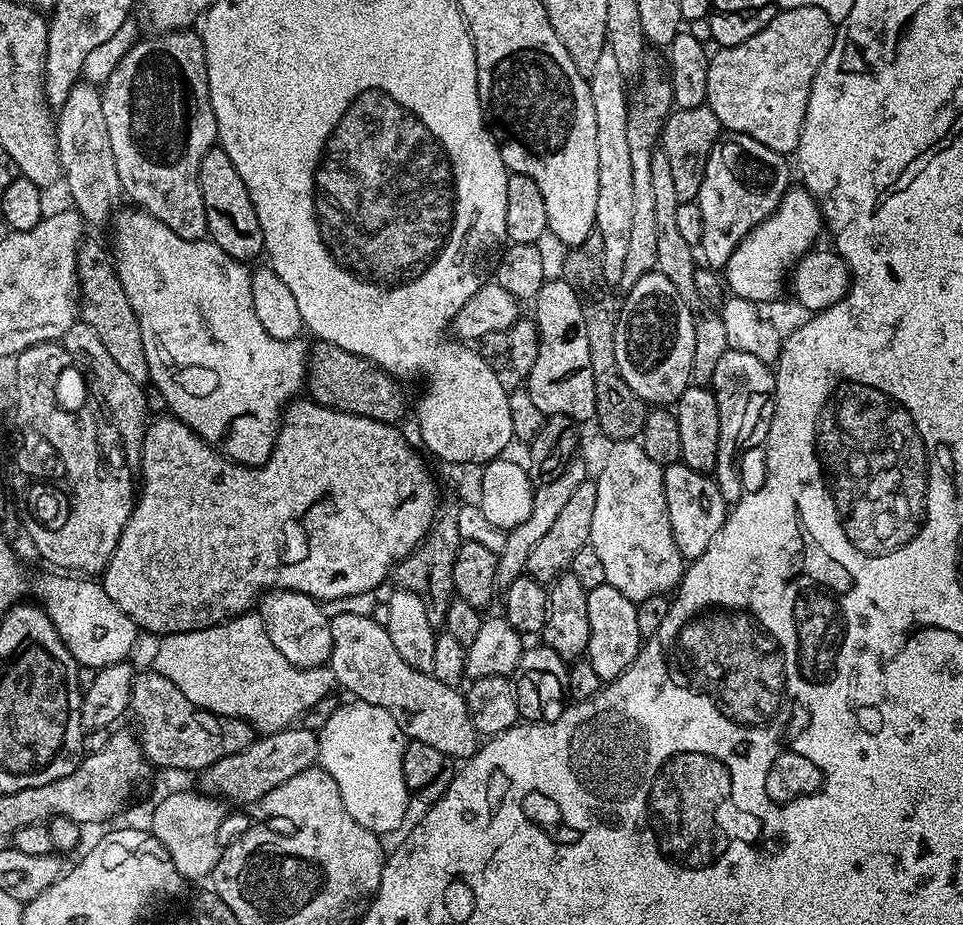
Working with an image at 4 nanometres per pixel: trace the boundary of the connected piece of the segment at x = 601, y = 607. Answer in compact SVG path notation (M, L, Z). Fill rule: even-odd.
M604 583L597 588L588 589L586 611L590 614L590 642L586 653L588 664L594 666L594 674L598 674L600 681L616 680L640 653L642 637L638 630L636 604L614 590L614 586Z

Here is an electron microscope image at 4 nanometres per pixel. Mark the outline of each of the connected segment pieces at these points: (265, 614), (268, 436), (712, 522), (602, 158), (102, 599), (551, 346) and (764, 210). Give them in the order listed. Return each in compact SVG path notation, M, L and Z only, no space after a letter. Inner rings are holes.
M272 590L259 601L258 615L264 621L270 642L282 658L299 668L318 668L329 663L332 648L330 617L317 601L301 592Z
M121 211L119 213L119 216L121 215L120 221L118 221L118 216L115 223L111 225L111 228L113 227L112 240L116 243L114 263L118 278L122 282L122 290L126 290L126 298L130 298L130 306L138 318L138 330L142 330L142 347L146 349L148 378L151 387L154 386L160 391L161 398L168 403L167 411L171 415L175 416L177 420L181 420L189 430L203 438L209 447L216 449L224 459L231 460L233 464L247 465L249 463L248 455L251 454L252 448L264 448L260 452L259 459L261 461L268 460L272 453L271 448L276 445L276 432L280 428L280 418L284 414L284 409L291 403L292 398L301 395L306 384L303 375L296 376L291 380L292 360L288 357L288 351L294 347L293 341L270 338L270 334L266 334L266 330L262 330L262 322L258 322L258 314L254 314L254 298L250 298L252 278L249 269L244 269L247 267L241 261L230 258L230 254L226 254L226 250L222 250L211 238L187 240L174 234L174 230L170 230L170 226L158 222L158 218L154 218L149 212L131 211L124 213Z
M682 462L664 468L664 489L670 530L674 534L674 546L678 546L685 561L696 560L705 552L706 546L714 542L714 534L722 530L722 522L730 511L729 501L722 498L722 490L718 490L711 475L690 470L690 466Z
M607 46L598 54L594 74L588 80L594 102L594 122L598 126L598 210L595 231L602 234L602 270L609 286L619 285L622 265L630 239L634 215L634 173L630 170L630 142L626 142L629 93L624 93L626 73L618 70L618 61Z
M56 574L44 576L37 586L39 603L50 618L54 630L76 659L77 665L85 664L97 670L118 664L129 659L132 647L136 644L138 629L136 624L110 598L104 590L103 583L92 578L81 578L76 574Z
M562 278L545 279L534 301L536 313L534 319L540 335L538 359L534 361L534 370L526 377L526 387L534 406L542 410L545 417L565 416L577 422L591 421L596 415L596 395L594 394L594 374L590 367L590 338L586 335L586 318L582 314L582 301L578 294Z
M735 134L725 135L716 141L710 150L706 170L702 178L702 190L698 197L698 203L702 210L702 238L698 245L698 252L704 255L704 260L710 267L716 270L723 269L728 263L730 254L742 242L742 238L774 211L778 202L784 197L784 193L790 187L788 181L788 164L781 153L762 146L762 142L754 142L749 136Z

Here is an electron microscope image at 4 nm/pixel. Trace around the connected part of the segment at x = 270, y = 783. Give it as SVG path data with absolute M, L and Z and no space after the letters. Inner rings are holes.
M289 726L280 732L261 735L238 754L230 754L211 764L199 773L199 787L205 793L225 801L241 800L244 804L252 804L256 800L257 803L263 801L264 796L270 794L270 790L294 778L294 774L300 774L302 770L313 767L319 754L320 742L317 733L303 726Z

